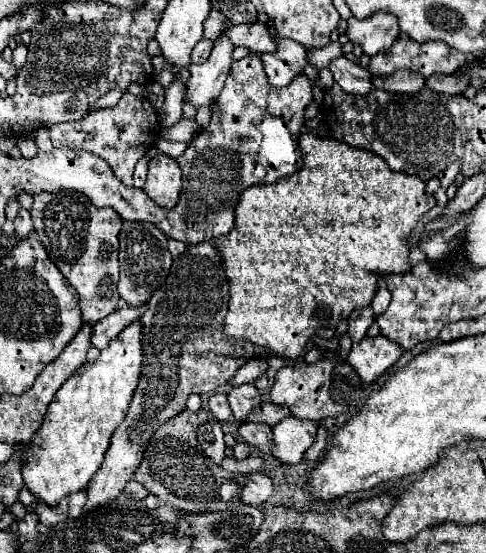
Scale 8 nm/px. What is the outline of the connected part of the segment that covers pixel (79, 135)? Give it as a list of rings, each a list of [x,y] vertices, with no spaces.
[[[123,93],[117,105],[89,113],[87,117],[73,123],[57,123],[49,127],[53,147],[59,149],[81,149],[89,151],[101,159],[105,159],[113,171],[113,175],[125,183],[133,185],[133,171],[137,161],[151,149],[161,131],[159,117],[153,105],[145,97],[137,97],[131,93]]]

